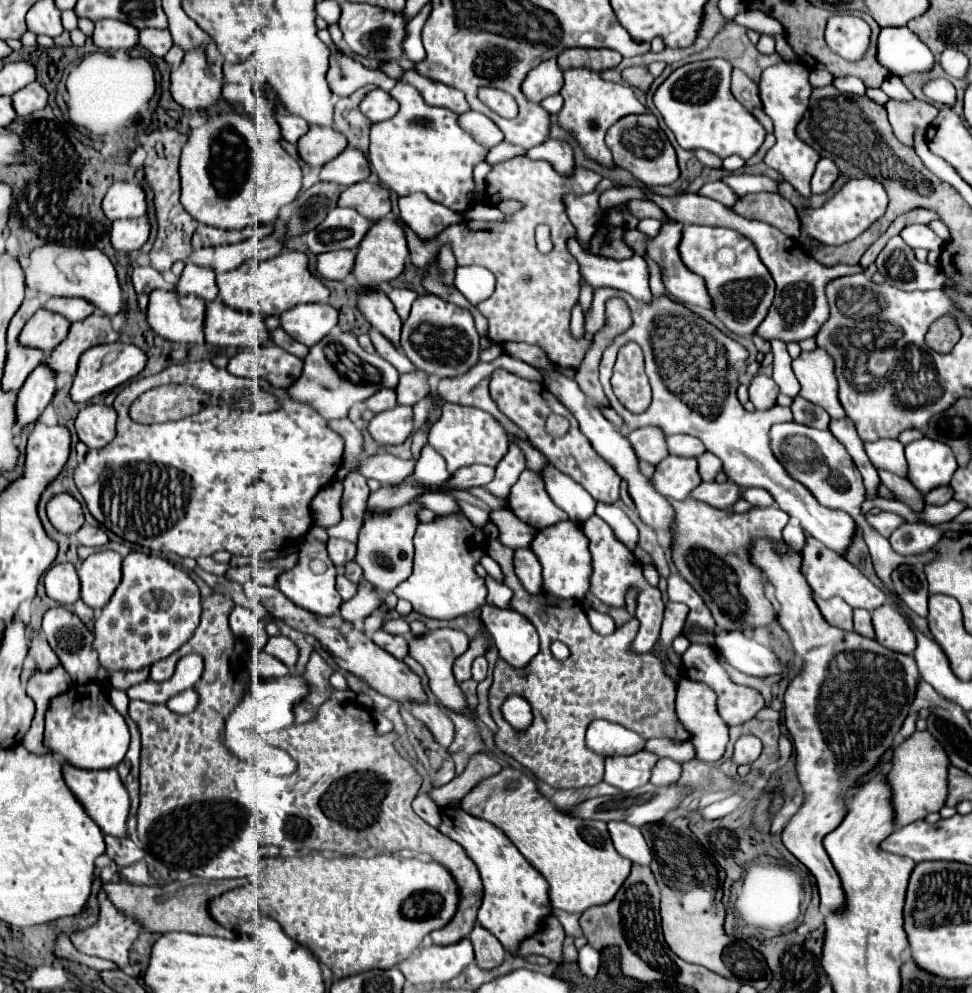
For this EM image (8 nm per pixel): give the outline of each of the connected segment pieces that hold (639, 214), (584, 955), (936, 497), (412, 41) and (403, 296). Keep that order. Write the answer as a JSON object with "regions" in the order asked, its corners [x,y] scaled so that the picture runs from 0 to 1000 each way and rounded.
{"regions":[[[[668,201],[647,202],[644,207],[648,215],[657,222],[663,220],[673,220],[679,223],[689,222],[674,204]]],[[[602,952],[596,956],[596,966],[594,966],[594,972],[596,972],[596,978],[602,982],[602,984],[610,984],[616,976],[616,958],[612,958],[610,954]]],[[[970,490],[970,492],[960,492],[952,498],[952,509],[972,509],[974,505],[978,505],[980,501],[980,492]]],[[[439,3],[433,9],[433,13],[425,21],[419,23],[419,35],[417,35],[415,43],[413,43],[413,47],[417,51],[417,57],[423,59],[423,61],[433,61],[437,57],[437,49],[433,45],[433,29],[435,29],[435,23],[437,23],[437,19],[441,15],[441,9],[443,9],[443,5]]],[[[402,291],[402,293],[398,295],[398,299],[400,299],[402,305],[406,307],[406,313],[410,315],[410,319],[417,323],[417,319],[419,319],[421,313],[423,313],[425,303],[429,301],[429,295],[423,293],[423,291]]]]}

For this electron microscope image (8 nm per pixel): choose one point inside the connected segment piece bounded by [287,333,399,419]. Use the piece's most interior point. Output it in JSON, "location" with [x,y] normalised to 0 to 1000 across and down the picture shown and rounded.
{"location":[348,375]}

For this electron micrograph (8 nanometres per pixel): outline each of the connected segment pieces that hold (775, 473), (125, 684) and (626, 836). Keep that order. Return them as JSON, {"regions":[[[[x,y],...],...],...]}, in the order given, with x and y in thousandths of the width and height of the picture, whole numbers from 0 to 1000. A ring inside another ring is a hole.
{"regions":[[[[598,285],[598,311],[606,313],[602,319],[604,331],[610,335],[616,335],[622,325],[622,305],[629,299],[639,299],[647,311],[649,311],[649,329],[635,337],[629,347],[620,353],[616,376],[618,376],[618,388],[622,392],[622,398],[627,402],[627,408],[637,416],[637,420],[643,424],[647,434],[659,432],[659,430],[678,430],[684,438],[713,438],[723,444],[725,452],[734,458],[738,458],[744,464],[744,476],[750,484],[756,488],[769,492],[769,490],[783,490],[793,496],[793,501],[799,505],[799,509],[816,523],[822,525],[824,533],[830,541],[843,543],[849,551],[869,557],[873,551],[873,541],[878,541],[880,525],[869,515],[849,513],[843,509],[843,505],[824,488],[822,484],[816,484],[812,476],[806,472],[806,468],[799,464],[799,460],[793,454],[791,444],[791,432],[795,426],[803,424],[816,424],[816,416],[812,410],[795,410],[791,414],[766,414],[766,410],[758,402],[758,372],[756,366],[769,362],[769,351],[756,345],[754,341],[746,339],[738,329],[729,327],[725,321],[721,321],[715,315],[709,315],[705,307],[697,307],[688,299],[672,301],[672,307],[659,307],[659,303],[651,303],[645,295],[635,295],[633,291],[610,291],[604,289],[604,285]],[[643,343],[653,343],[662,355],[664,355],[664,376],[668,380],[670,392],[672,392],[672,406],[662,414],[659,418],[649,418],[631,398],[629,394],[629,378],[631,368],[635,362],[635,353]]],[[[147,672],[143,676],[133,676],[133,678],[127,678],[127,676],[116,676],[114,678],[114,690],[120,692],[120,694],[133,694],[135,690],[139,688],[145,688],[153,684],[153,672]]],[[[629,827],[624,833],[629,839],[631,851],[639,863],[643,863],[655,871],[668,871],[670,869],[670,865],[672,865],[670,857],[666,855],[666,849],[664,849],[664,845],[655,833],[635,829],[635,827]]]]}

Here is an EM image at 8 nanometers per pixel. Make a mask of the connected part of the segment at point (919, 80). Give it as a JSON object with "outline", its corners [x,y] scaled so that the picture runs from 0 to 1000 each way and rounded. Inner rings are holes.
{"outline":[[[935,76],[935,90],[939,92],[939,96],[943,98],[943,100],[952,100],[952,96],[950,96],[950,86],[956,82],[956,76]]]}

